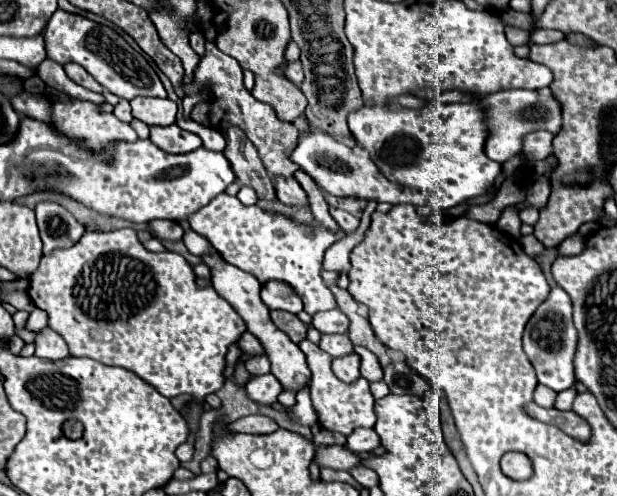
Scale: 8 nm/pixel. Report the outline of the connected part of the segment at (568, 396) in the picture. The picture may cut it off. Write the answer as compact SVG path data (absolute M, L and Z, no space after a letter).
M570 387L570 389L562 391L562 393L558 393L558 397L556 397L556 409L560 409L560 411L572 409L572 403L574 403L576 395L578 395L578 391L576 391L574 387Z

